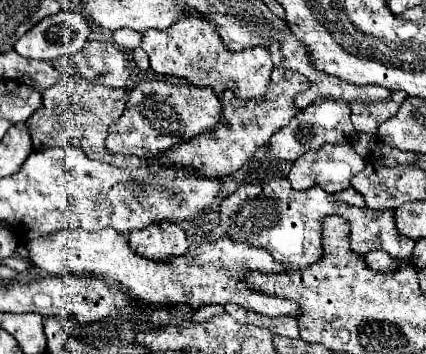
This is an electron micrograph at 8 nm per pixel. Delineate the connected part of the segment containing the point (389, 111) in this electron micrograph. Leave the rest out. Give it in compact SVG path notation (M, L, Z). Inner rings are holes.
M392 92L392 98L388 102L380 104L352 104L352 124L358 132L376 134L378 124L396 116L402 100L406 98L404 92Z

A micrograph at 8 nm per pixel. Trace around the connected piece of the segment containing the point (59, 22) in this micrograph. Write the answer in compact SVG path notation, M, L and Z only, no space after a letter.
M60 10L52 16L42 18L34 28L30 28L16 44L14 50L30 60L54 60L54 58L62 58L68 54L76 54L82 50L82 46L86 44L90 36L90 24L88 20L72 10Z

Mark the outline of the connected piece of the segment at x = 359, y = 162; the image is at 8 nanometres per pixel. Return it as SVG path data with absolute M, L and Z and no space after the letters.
M328 144L296 158L288 180L296 190L306 190L318 184L326 192L334 194L348 188L352 174L358 174L362 168L364 160L350 144Z

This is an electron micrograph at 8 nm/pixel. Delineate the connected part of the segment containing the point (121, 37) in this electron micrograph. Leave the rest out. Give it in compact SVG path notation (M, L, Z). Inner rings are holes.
M124 28L124 30L116 30L114 34L112 34L112 40L114 40L114 44L116 46L120 46L120 48L126 48L126 50L134 50L134 48L138 48L140 46L140 32L136 32L136 30L128 30L128 28Z

